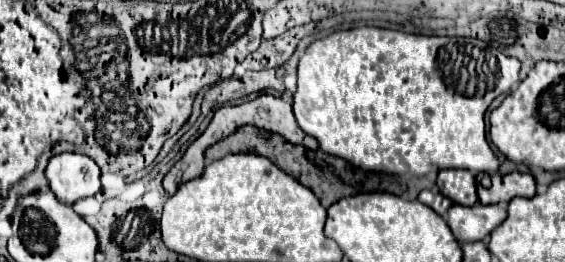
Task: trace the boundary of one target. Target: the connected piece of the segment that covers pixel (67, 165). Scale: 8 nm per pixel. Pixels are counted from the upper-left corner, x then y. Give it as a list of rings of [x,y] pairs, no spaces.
[[[59,154],[47,164],[45,176],[55,196],[65,204],[99,192],[99,166],[83,154]]]

